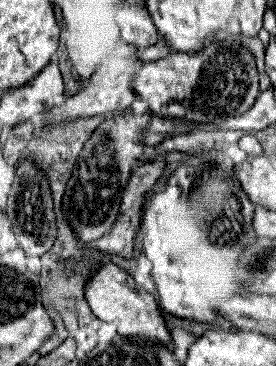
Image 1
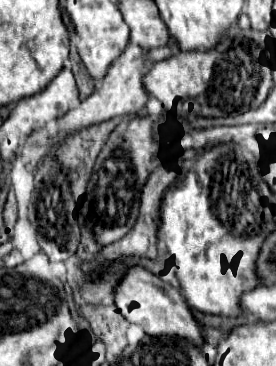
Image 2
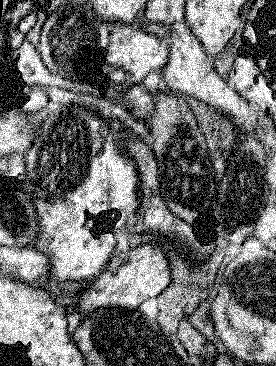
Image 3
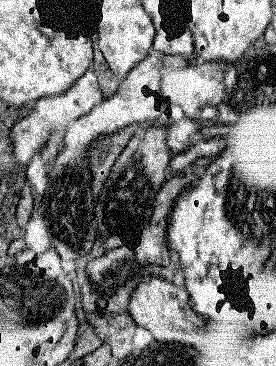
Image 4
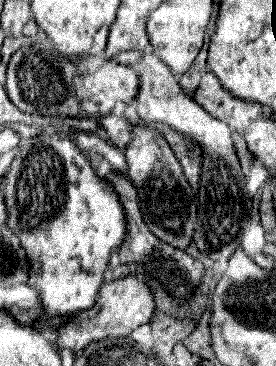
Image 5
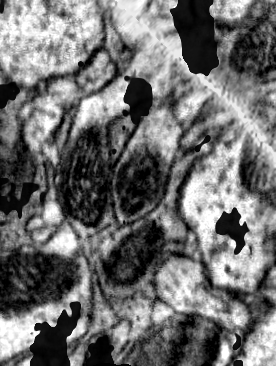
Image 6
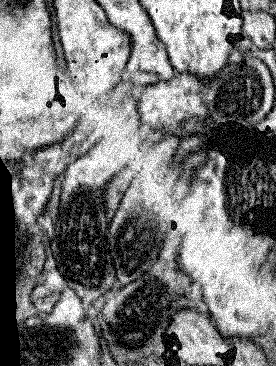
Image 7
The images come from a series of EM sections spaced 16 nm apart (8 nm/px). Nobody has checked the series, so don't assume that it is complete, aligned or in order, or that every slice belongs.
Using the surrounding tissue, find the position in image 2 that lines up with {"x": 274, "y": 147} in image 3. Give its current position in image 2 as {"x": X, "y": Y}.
{"x": 26, "y": 161}

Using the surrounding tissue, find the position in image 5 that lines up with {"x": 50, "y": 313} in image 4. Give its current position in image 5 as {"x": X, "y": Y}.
{"x": 235, "y": 315}

